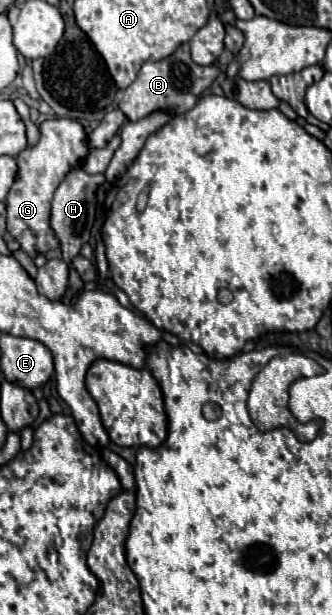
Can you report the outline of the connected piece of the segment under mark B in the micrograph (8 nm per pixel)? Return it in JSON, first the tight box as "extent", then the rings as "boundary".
{"extent":[119,44,219,122],"boundary":[[[181,44],[169,58],[143,64],[135,82],[127,90],[121,92],[119,108],[131,122],[145,118],[147,114],[151,114],[153,110],[159,110],[159,108],[171,110],[175,114],[183,114],[195,106],[199,94],[217,78],[217,74],[219,74],[219,68],[215,68],[215,66],[195,64],[189,54],[189,44]]]}

